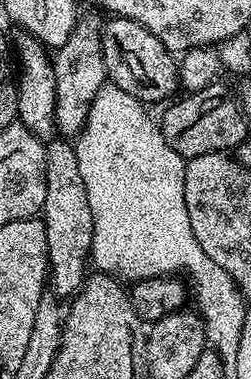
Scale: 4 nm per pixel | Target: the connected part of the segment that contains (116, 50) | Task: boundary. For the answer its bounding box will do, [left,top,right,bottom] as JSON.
[102,16,181,106]

